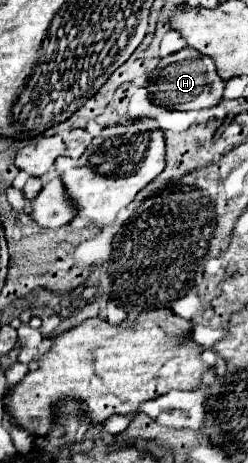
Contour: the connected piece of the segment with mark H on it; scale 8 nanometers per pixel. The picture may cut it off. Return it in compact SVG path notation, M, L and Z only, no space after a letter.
M183 47L181 51L163 57L159 63L161 65L157 69L161 71L161 75L165 75L163 77L163 87L155 87L155 89L151 87L149 89L151 101L155 101L157 105L177 109L177 111L189 111L189 109L213 107L221 101L225 81L217 75L215 63L213 63L211 57L201 55L199 51L195 51L191 47Z

